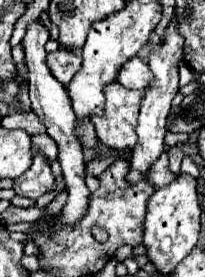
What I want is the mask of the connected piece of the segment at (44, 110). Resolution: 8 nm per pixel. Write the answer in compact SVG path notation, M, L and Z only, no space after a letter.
M36 20L34 24L28 26L24 38L22 38L22 46L24 46L24 52L26 52L26 64L28 64L28 96L30 96L30 102L32 102L32 110L34 114L42 120L42 124L46 126L46 132L56 140L58 144L58 162L62 166L62 172L64 172L64 182L66 182L66 190L68 190L68 200L60 212L60 222L56 224L56 230L58 228L64 228L64 226L76 226L84 214L88 212L88 204L90 204L90 190L84 182L86 178L86 162L84 162L84 152L82 152L82 142L80 138L76 136L76 114L72 110L72 104L70 104L70 98L66 94L66 86L60 84L48 64L46 64L46 42L48 42L50 34L48 30L40 24L40 20Z

